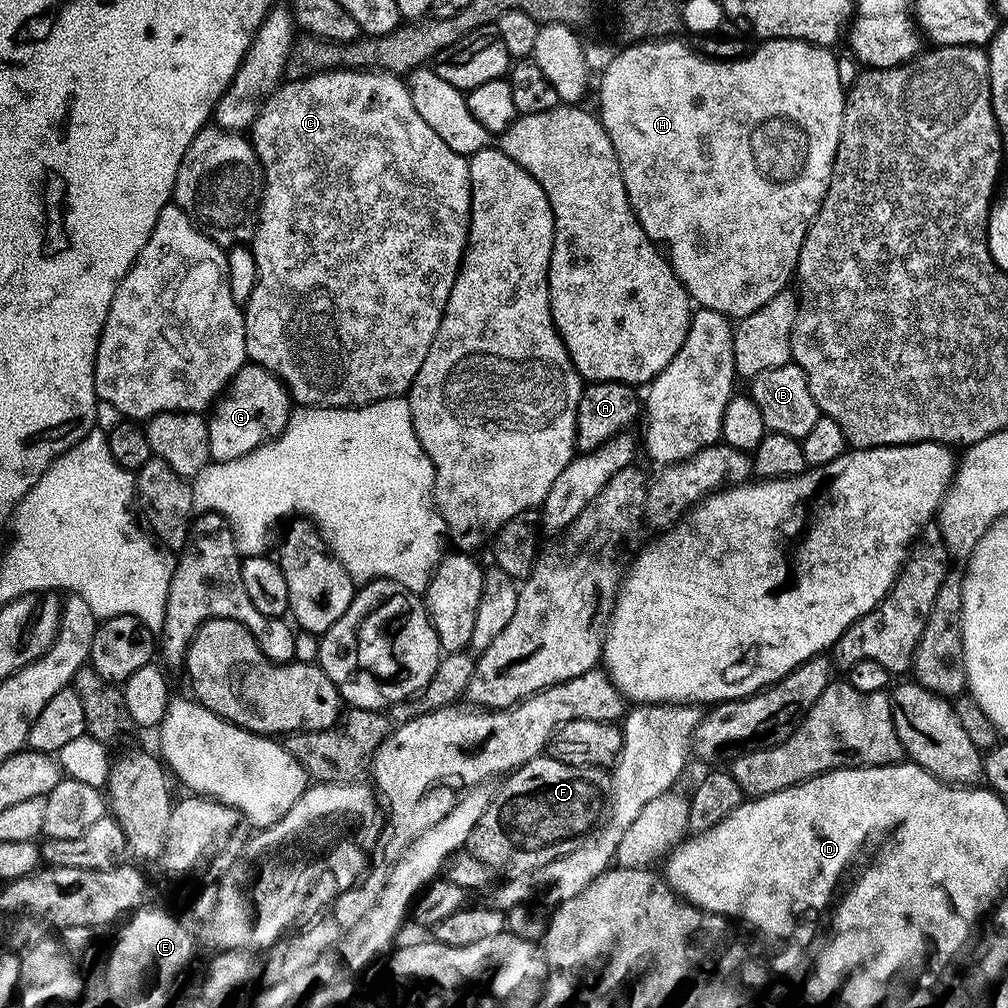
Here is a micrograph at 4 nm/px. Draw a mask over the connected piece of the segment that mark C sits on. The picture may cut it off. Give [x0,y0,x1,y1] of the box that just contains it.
[243,70,472,408]

